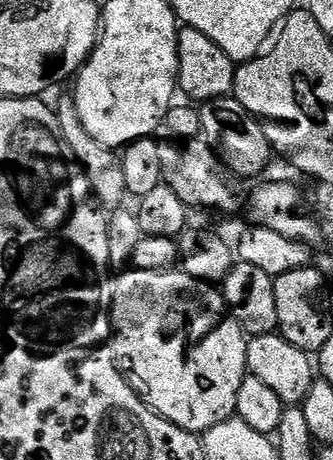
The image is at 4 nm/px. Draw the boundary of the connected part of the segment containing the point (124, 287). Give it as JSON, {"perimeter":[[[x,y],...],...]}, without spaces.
{"perimeter":[[[130,268],[118,277],[113,286],[111,352],[142,403],[180,429],[198,435],[230,420],[237,412],[239,387],[249,367],[249,343],[235,318],[223,312],[222,294],[216,293],[212,284],[188,277],[183,271],[156,273]]]}

